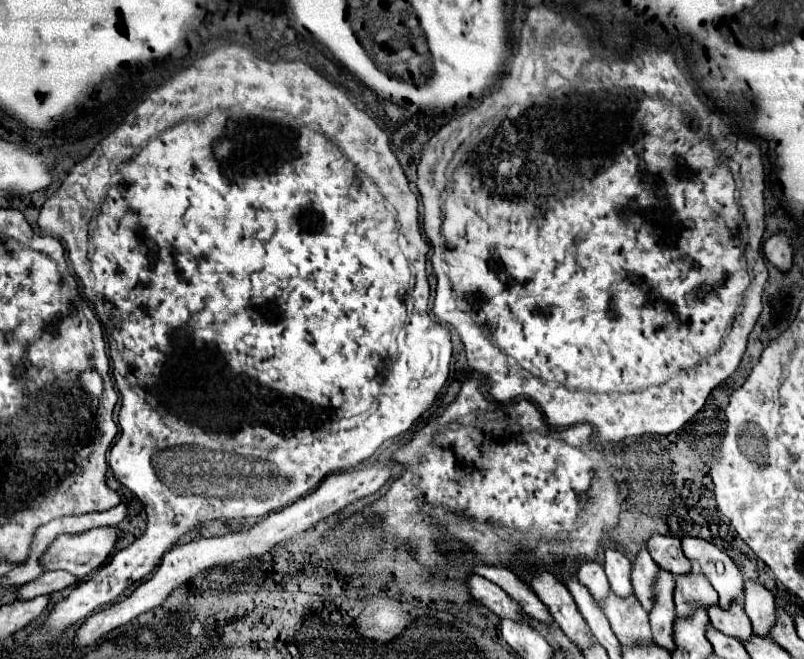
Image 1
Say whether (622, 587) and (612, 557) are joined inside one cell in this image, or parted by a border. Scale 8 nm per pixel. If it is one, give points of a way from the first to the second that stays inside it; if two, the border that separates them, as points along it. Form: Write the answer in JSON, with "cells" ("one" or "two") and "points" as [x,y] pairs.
{"cells":"one","points":[[618,572]]}

